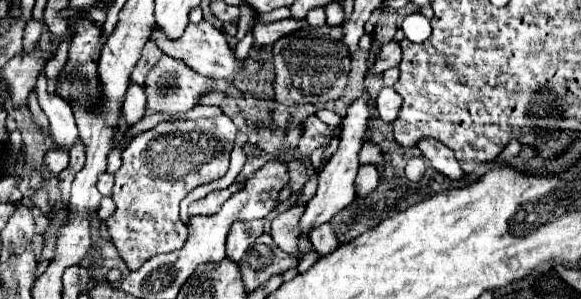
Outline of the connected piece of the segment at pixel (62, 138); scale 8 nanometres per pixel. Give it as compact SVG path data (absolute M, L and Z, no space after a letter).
M44 68L41 70L36 83L36 93L42 111L50 121L48 137L56 145L56 149L70 151L78 141L78 129L74 123L74 113L68 103L62 103L58 95L50 95L46 91L47 77Z

